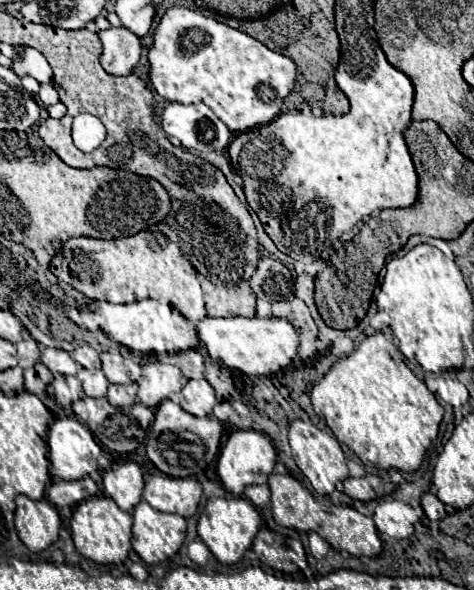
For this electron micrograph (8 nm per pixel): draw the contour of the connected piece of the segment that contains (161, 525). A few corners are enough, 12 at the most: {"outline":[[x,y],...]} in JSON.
{"outline":[[134,508],[132,548],[146,564],[174,556],[186,520]]}

